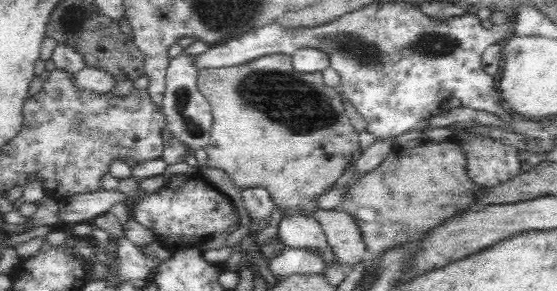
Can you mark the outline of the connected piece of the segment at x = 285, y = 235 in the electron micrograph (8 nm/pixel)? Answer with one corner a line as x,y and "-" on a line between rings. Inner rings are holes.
303,215
283,217
279,224
278,236
287,247
311,249
319,253
325,268
334,264
342,265
329,246
326,234
315,217

